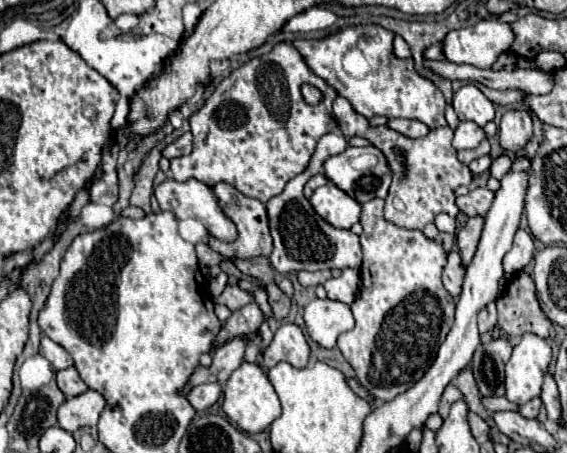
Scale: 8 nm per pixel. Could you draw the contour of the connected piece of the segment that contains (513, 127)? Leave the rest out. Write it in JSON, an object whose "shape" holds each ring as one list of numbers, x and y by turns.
{"shape":[[525,110,505,112,499,124,499,144,503,152,517,152,525,148,533,136,533,120]]}

